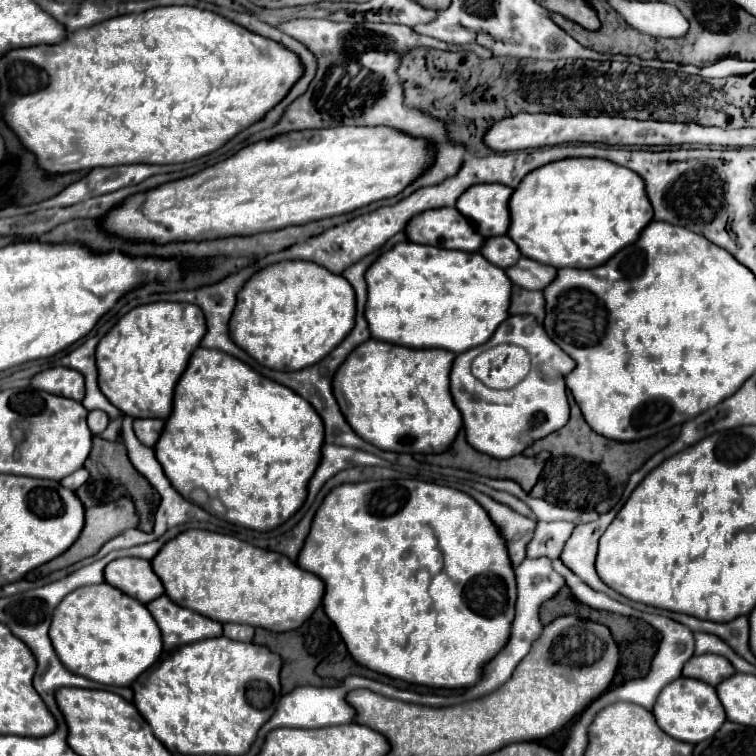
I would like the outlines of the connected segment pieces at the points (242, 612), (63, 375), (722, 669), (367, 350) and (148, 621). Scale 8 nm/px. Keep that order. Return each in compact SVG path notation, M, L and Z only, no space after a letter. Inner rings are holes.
M209 530L181 532L153 556L151 566L161 580L165 594L169 594L173 602L181 602L181 606L189 606L189 610L197 610L199 614L205 614L207 618L213 618L221 624L237 622L255 628L265 628L271 632L287 632L299 628L315 612L315 608L321 606L321 598L325 592L321 578L307 570L301 570L287 556Z
M63 366L43 370L31 378L31 386L55 396L65 396L81 402L85 396L85 380L77 370L69 370Z
M717 654L693 656L685 664L685 670L681 670L681 676L697 678L709 686L717 686L719 682L723 682L733 674L735 674L733 666L723 656L717 656Z
M369 338L367 342L359 344L349 354L349 358L345 358L345 362L337 368L337 374L333 378L333 392L345 420L355 430L355 434L359 434L365 442L391 452L439 454L451 446L459 428L463 426L461 414L449 392L449 372L453 360L455 354L451 350L441 348L415 350Z
M107 582L67 594L53 612L49 638L69 672L107 686L131 686L139 674L157 662L163 650L161 634L145 604Z

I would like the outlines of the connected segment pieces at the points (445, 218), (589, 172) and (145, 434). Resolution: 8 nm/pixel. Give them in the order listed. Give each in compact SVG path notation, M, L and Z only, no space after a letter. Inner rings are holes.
M427 210L425 214L417 214L413 222L405 228L405 234L411 242L429 244L437 248L479 252L483 246L483 236L475 232L465 216L453 210Z
M565 158L529 172L511 194L509 214L511 224L507 234L517 242L523 256L555 268L593 268L601 266L621 248L633 244L651 222L653 208L641 176L633 174L629 168L601 158Z
M141 418L141 420L133 420L133 430L145 446L155 446L157 438L161 436L163 424L165 422L159 418Z

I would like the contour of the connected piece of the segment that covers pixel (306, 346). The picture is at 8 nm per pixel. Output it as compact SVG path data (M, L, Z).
M281 260L255 272L237 294L229 334L261 366L273 370L301 370L317 364L351 332L355 294L345 278L313 262Z

